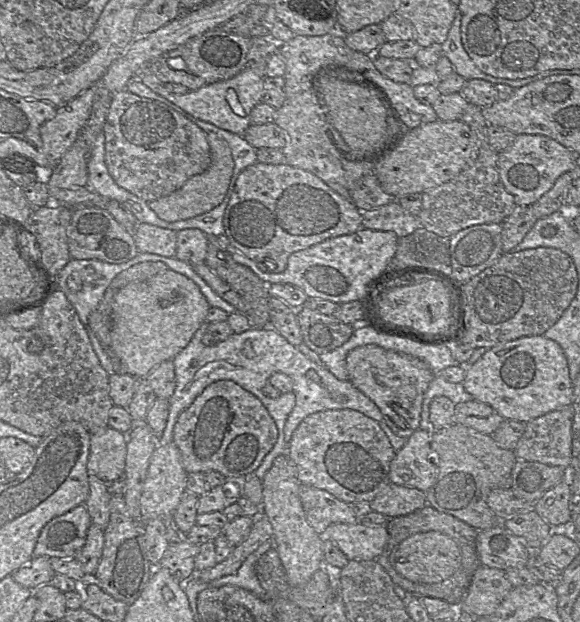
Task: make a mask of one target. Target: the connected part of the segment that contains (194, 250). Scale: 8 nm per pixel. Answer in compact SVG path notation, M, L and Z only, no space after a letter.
M190 228L178 231L175 258L193 266L206 263L209 238L200 229Z

